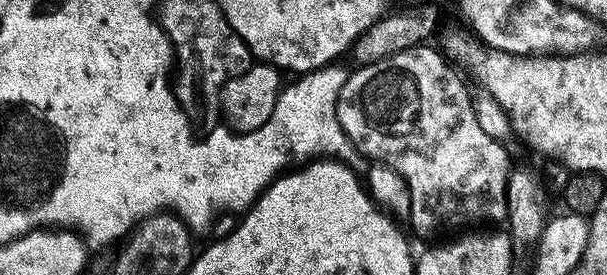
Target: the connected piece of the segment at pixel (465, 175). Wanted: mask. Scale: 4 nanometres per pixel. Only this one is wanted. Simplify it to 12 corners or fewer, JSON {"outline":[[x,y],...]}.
{"outline":[[428,44],[353,69],[338,120],[420,238],[503,223],[505,143]]}

